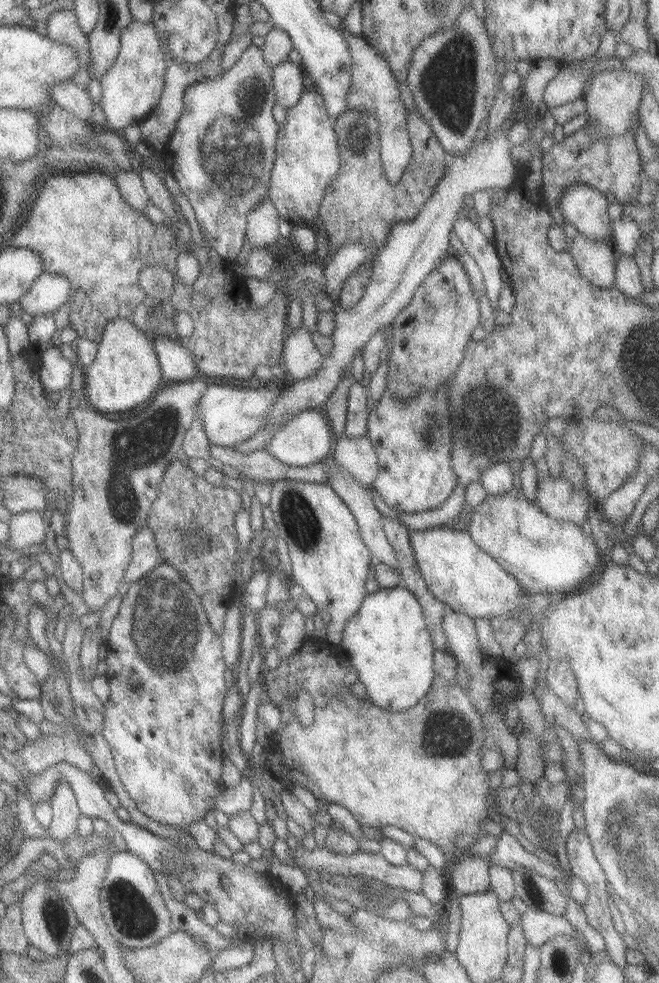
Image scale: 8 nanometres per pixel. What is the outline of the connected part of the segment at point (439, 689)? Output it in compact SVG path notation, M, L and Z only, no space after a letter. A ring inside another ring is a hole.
M323 638L307 639L294 655L280 659L275 669L261 667L259 682L263 686L263 699L276 704L280 710L280 723L269 736L265 756L271 745L278 750L280 763L276 778L285 790L301 786L327 807L330 804L343 806L359 826L378 830L383 826L395 826L413 837L427 840L443 850L444 868L450 868L459 853L452 842L454 836L461 833L475 835L476 838L483 836L480 822L496 819L497 814L490 802L490 773L480 767L485 721L456 683L456 660L440 650L434 650L432 659L434 675L429 691L415 706L392 713L351 694L349 686L356 672L338 643L330 643ZM299 690L307 692L314 704L313 720L309 726L301 726L292 711L292 696Z

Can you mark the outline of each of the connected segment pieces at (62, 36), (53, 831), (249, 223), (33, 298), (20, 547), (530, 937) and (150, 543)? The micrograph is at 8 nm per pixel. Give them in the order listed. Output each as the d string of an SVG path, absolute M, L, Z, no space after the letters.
M72 10L52 12L46 19L46 37L49 40L66 44L74 50L79 69L89 67L88 38L77 26Z
M59 781L53 787L47 803L51 806L52 821L43 828L47 831L46 836L56 841L64 841L75 834L81 812L67 782Z
M268 200L257 204L246 216L244 235L250 247L267 248L276 243L278 233L278 218L275 208Z
M42 272L19 298L15 308L24 310L31 317L39 314L52 315L66 302L68 292L69 283L65 277Z
M27 511L11 514L8 518L7 544L20 553L32 551L33 546L45 539L45 521L42 511Z
M530 909L520 915L518 924L527 946L537 949L558 935L559 932L569 936L575 930L563 916L553 917L545 912Z
M146 526L138 528L131 540L131 560L123 571L122 580L126 583L134 583L140 576L162 562L151 531Z

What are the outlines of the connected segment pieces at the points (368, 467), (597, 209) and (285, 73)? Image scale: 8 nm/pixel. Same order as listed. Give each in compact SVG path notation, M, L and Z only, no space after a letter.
M365 436L337 439L332 453L336 464L349 473L359 486L372 487L377 475L376 454Z
M570 184L557 204L563 220L583 238L610 242L611 223L603 193L584 184Z
M288 60L271 69L271 78L274 102L283 110L291 108L307 86L302 68Z

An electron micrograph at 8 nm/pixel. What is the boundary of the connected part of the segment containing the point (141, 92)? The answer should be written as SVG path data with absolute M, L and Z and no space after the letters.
M132 20L121 32L119 46L116 59L113 64L101 74L98 79L101 88L101 98L97 101L101 108L103 118L105 118L105 126L109 130L122 134L123 128L133 124L139 124L150 112L154 111L158 103L162 86L163 76L165 74L166 51L159 39L160 32L150 22L135 22Z

